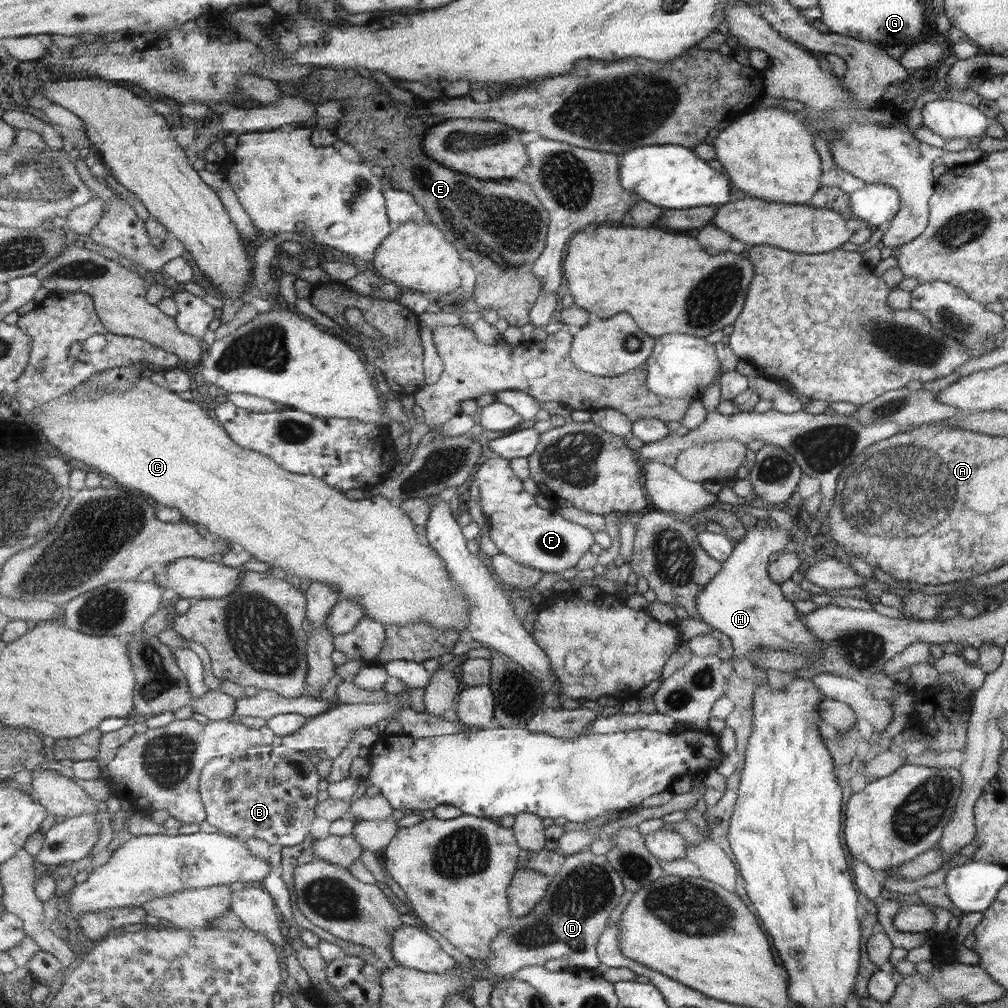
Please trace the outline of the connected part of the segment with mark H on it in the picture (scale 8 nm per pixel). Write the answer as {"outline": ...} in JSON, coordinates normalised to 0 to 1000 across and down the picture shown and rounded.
{"outline":[[[749,518],[747,524],[740,526],[740,531],[727,543],[725,550],[716,558],[716,564],[708,573],[701,577],[696,587],[689,593],[692,599],[693,612],[695,616],[705,622],[705,624],[717,627],[725,636],[726,651],[722,658],[725,660],[728,655],[738,652],[744,646],[751,643],[765,643],[765,645],[777,645],[777,647],[793,647],[795,651],[805,651],[814,645],[814,638],[805,630],[799,618],[795,616],[791,605],[787,602],[786,597],[781,596],[775,588],[774,581],[767,578],[761,570],[762,561],[761,552],[765,548],[780,548],[785,542],[785,525],[779,527],[769,521],[765,524],[761,519],[752,520]]]}

